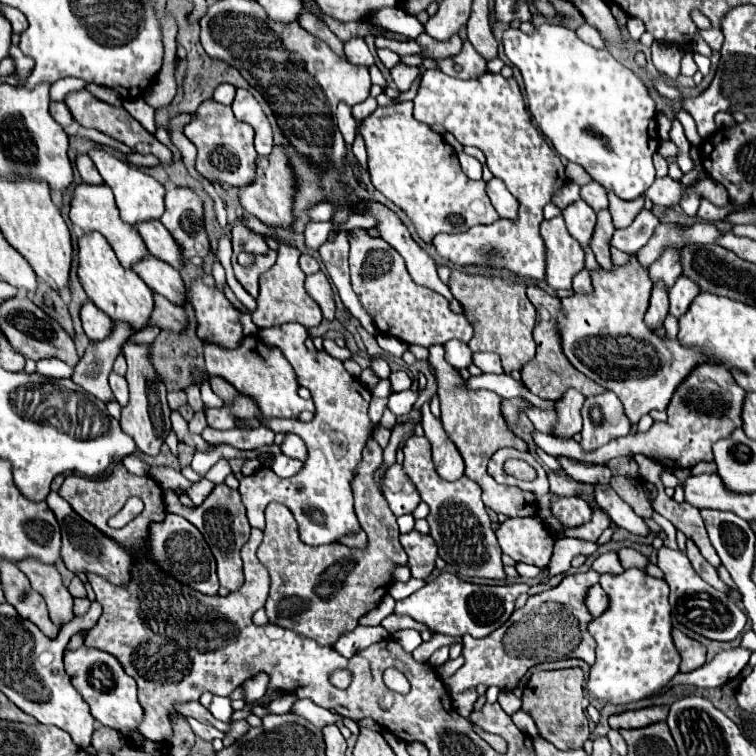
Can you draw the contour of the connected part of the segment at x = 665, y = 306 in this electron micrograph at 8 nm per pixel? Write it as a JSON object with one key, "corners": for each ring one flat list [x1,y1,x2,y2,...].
{"corners":[[657,282,653,286,653,292,651,292,651,304,649,304,649,310,645,314,645,324,653,330,661,328,663,326,663,320,669,312,669,298,667,298,667,288,663,282]]}

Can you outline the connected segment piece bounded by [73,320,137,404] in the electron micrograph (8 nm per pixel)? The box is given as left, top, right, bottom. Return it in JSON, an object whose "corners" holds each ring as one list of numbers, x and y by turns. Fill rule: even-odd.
{"corners":[[115,320,113,330,109,332,109,336,105,340,89,344,85,356,75,366,73,382,79,384,85,392,89,392,95,398,99,398,101,402,105,402,105,404,111,402,115,396,113,396,113,392,109,388,107,376,113,370,113,362,119,356,123,344,135,332,137,330,131,324]]}

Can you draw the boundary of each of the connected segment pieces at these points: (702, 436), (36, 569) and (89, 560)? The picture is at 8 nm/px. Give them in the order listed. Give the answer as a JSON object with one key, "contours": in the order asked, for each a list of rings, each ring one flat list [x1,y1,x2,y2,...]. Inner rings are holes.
{"contours":[[[703,364,701,368,695,368,691,376,681,382,677,388,671,404,668,405,667,420,654,422,647,432,629,434,623,438,615,438,609,444,585,452,575,440,553,440,553,436,543,434,539,430,533,430,535,444,551,454,551,456,567,456,585,464,599,464,607,466,611,458,617,456,633,456,633,454,645,454,653,460,661,460,661,464,667,464,667,468,693,468,697,462,713,460,711,446,715,440,721,440,729,436,735,428,741,426,741,404,745,398,745,390,733,380,731,372,725,366,715,364]],[[23,558,17,568,29,578,31,586,41,592,47,602,53,622,69,622,73,618,73,596,61,582,61,574,51,564,41,564,37,558]],[[51,492,45,498,45,502,61,526,61,536,63,536,61,538,61,542,63,542,61,544,61,560,65,562,65,566,71,572,95,572,99,576,105,576,113,584,125,586,129,582,133,556,129,552,125,552,125,548,121,548,119,544,113,544,113,540,103,536,101,532,97,532,97,528,91,528,91,524,81,520,81,516,77,516,73,512,73,508,57,492]]]}

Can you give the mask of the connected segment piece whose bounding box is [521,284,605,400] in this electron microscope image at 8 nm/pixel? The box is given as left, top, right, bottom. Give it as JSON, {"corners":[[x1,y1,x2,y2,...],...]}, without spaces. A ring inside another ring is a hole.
{"corners":[[533,284,527,286,527,298,535,304,535,310,537,310,537,322,533,328,533,338,537,342,537,354,533,360,525,362,525,368,521,368,523,384,541,400,557,400,557,396,561,396,561,392,565,392,565,388,577,388,583,396,593,396,593,394,603,392,605,388,601,388,593,380,585,378,585,374,577,372,569,364,569,360,565,360,565,354,561,352,561,344,559,344,561,340,557,336,557,312,561,310,561,300]]}

